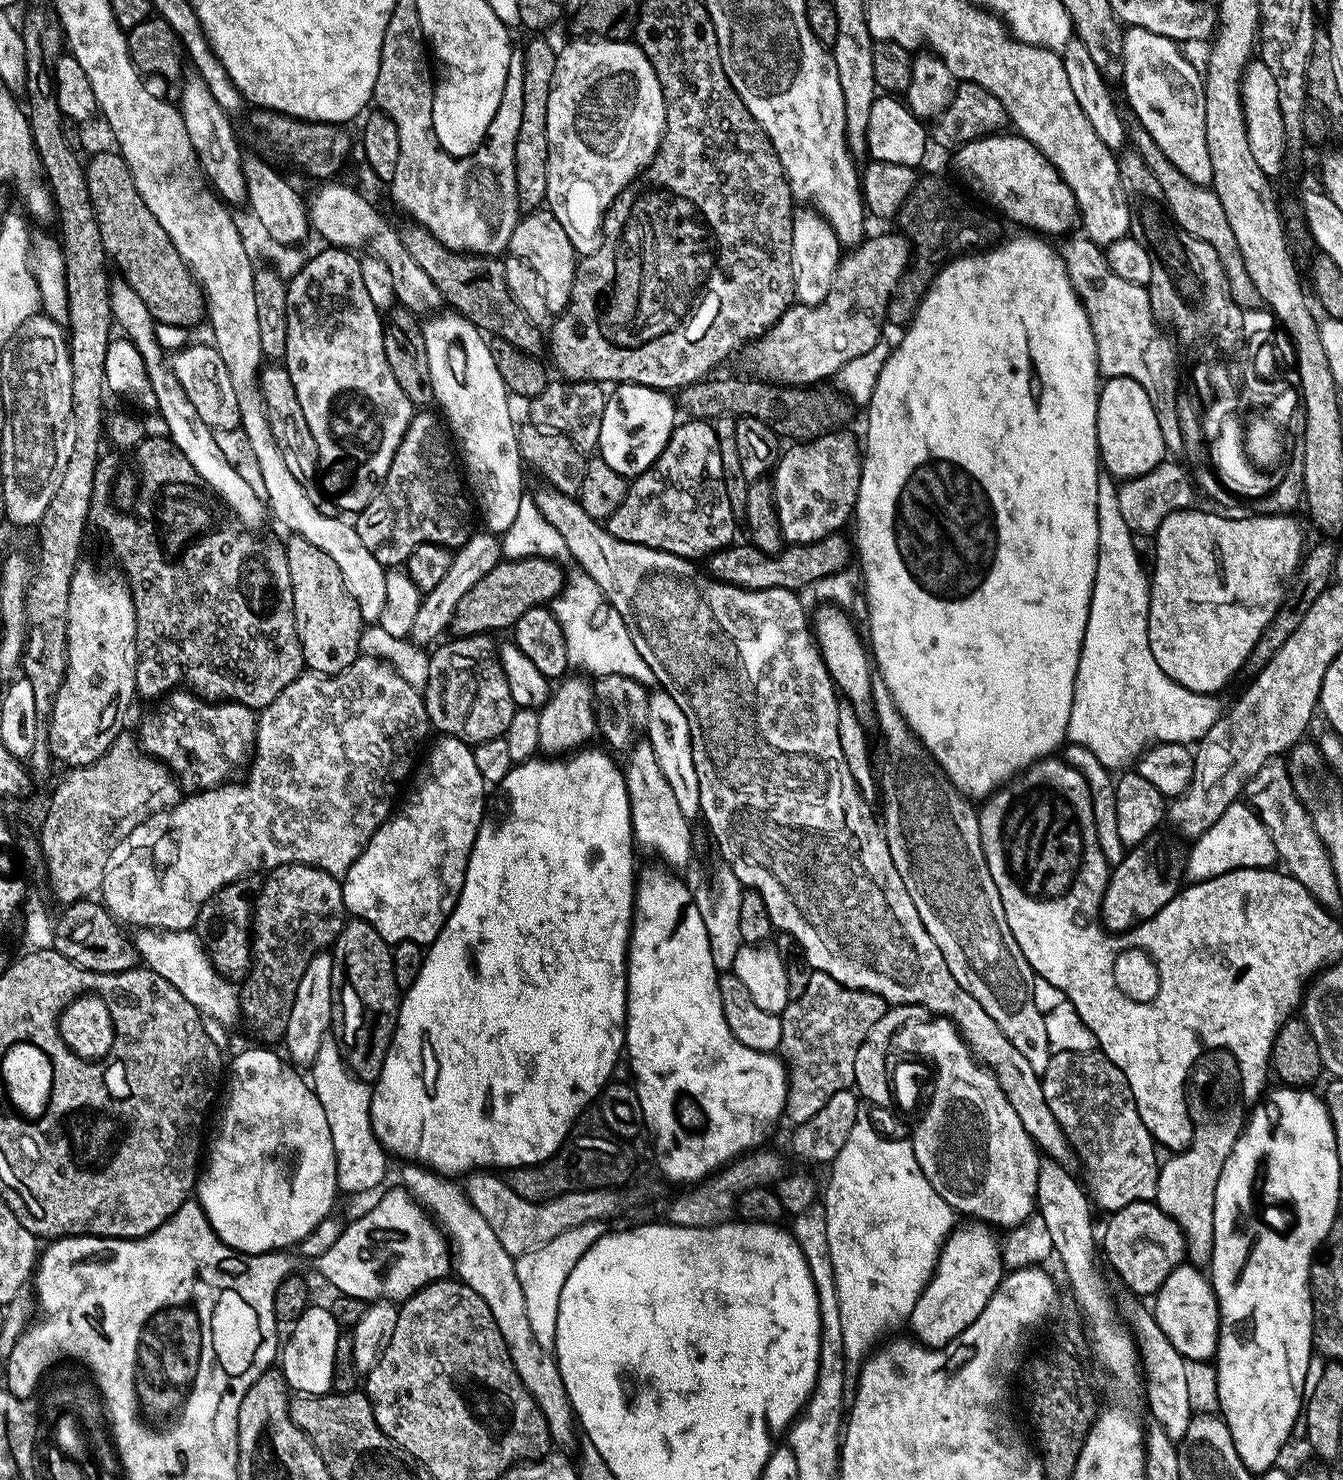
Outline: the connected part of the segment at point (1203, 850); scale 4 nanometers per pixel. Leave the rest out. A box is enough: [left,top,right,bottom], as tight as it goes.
[1186,802,1278,881]

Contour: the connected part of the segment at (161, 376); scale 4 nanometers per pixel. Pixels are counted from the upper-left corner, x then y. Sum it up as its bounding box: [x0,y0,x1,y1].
[108,278,266,530]

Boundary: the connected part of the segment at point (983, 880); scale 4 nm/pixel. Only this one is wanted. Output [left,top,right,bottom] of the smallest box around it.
[870,678,1053,1074]

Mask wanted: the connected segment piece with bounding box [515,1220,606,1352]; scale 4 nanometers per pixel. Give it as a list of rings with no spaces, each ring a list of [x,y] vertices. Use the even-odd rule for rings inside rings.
[[[591,1220],[582,1226],[574,1226],[574,1230],[566,1230],[566,1234],[558,1234],[558,1238],[550,1238],[542,1246],[530,1250],[526,1254],[515,1257],[518,1282],[522,1286],[522,1295],[526,1298],[526,1315],[530,1317],[530,1327],[534,1330],[534,1339],[542,1346],[542,1350],[552,1352],[556,1347],[556,1331],[558,1330],[558,1298],[562,1298],[562,1286],[566,1286],[566,1278],[574,1266],[578,1266],[578,1258],[594,1246],[606,1234],[606,1224],[602,1220]]]

